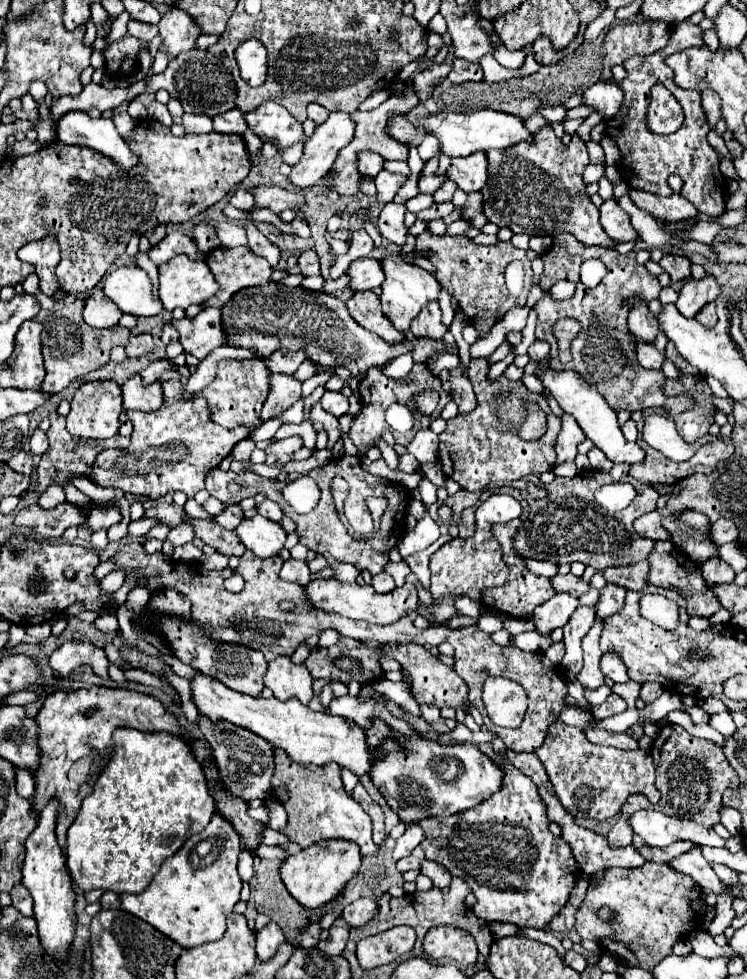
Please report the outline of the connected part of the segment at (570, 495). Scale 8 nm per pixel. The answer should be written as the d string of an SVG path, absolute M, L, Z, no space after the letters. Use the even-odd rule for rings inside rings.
M596 470L578 472L576 478L580 476L586 476L584 484L582 480L566 478L560 484L548 484L548 492L550 492L548 498L544 500L528 498L530 516L528 520L522 522L522 528L516 534L514 550L522 558L550 560L554 564L582 562L584 566L592 566L596 570L608 566L628 566L646 560L654 548L654 542L636 536L632 530L632 522L642 514L646 514L646 508L656 508L658 492L652 486L640 484L638 480L627 474L620 481L628 482L636 488L636 498L622 512L608 514L604 508L594 504L594 486L610 484L612 476Z

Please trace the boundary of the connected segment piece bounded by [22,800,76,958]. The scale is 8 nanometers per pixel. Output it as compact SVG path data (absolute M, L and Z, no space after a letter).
M52 800L42 810L38 818L38 826L26 840L26 858L22 866L22 884L30 890L34 898L34 918L38 922L38 934L42 948L50 956L64 958L68 954L70 942L74 938L74 892L72 892L72 878L66 868L66 856L56 842L56 810L58 802Z

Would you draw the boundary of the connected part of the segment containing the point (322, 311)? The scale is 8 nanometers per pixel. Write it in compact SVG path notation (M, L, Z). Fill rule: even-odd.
M276 282L268 286L244 288L230 298L222 308L224 328L230 338L230 346L242 346L256 352L256 358L268 358L278 348L306 350L308 358L318 366L344 366L362 380L372 366L382 366L400 354L412 354L414 364L426 364L436 352L458 354L456 346L444 340L414 340L414 336L404 336L398 344L386 344L380 336L358 326L342 300L324 292L306 292L298 286L280 288Z

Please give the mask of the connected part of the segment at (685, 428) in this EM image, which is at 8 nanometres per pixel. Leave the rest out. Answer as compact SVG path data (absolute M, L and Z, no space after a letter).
M682 374L678 380L668 378L664 392L690 394L694 400L694 408L690 408L690 412L672 416L680 436L684 436L686 442L694 442L700 436L706 436L708 428L714 424L714 414L716 414L716 408L712 404L714 395L706 380L701 376Z

